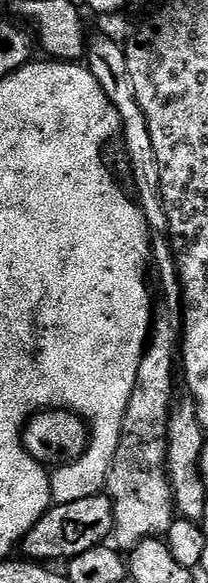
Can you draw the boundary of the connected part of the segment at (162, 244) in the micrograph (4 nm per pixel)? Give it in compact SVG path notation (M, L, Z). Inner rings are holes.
M97 37L88 42L87 45L87 67L91 71L91 75L95 75L99 87L103 87L103 95L107 95L107 99L111 99L111 103L115 107L115 111L119 111L119 119L121 120L120 136L125 137L125 153L129 156L129 169L133 172L133 185L137 188L135 192L135 200L141 206L141 213L145 216L145 222L149 228L151 238L151 257L157 261L157 279L161 283L161 297L165 300L163 312L171 319L176 318L182 312L183 302L181 300L181 277L177 274L177 259L173 255L173 242L169 239L169 224L167 223L167 207L163 203L163 187L159 183L159 163L155 155L155 143L151 143L151 131L147 123L147 115L143 115L143 107L139 107L139 103L135 99L135 83L131 83L131 70L127 67L127 55L123 48L122 42L119 40L112 41L109 37Z

